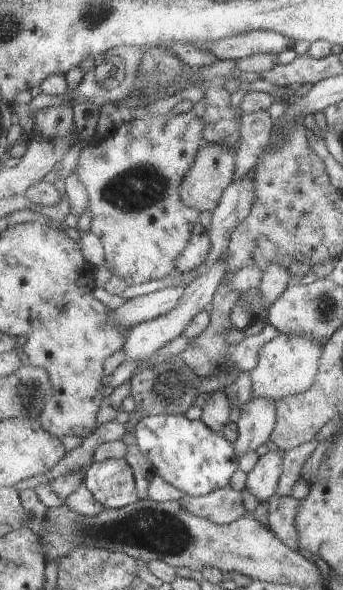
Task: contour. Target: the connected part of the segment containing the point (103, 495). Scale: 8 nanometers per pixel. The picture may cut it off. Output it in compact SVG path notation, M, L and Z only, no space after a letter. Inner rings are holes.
M124 458L94 462L83 483L105 508L123 508L139 500L134 472Z

